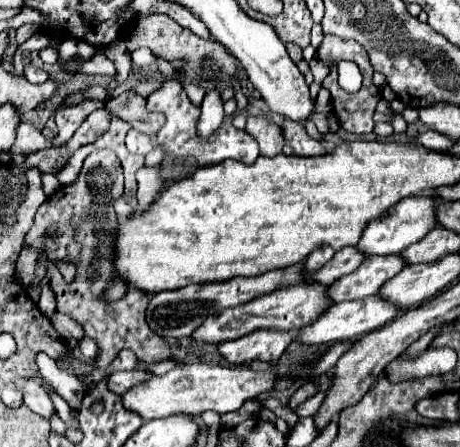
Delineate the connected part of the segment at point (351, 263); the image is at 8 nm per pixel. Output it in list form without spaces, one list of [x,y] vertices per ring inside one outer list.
[[[343,247],[331,261],[327,261],[327,265],[323,265],[323,269],[319,269],[319,273],[307,273],[307,269],[303,269],[303,281],[331,285],[339,277],[355,271],[363,263],[363,259],[365,255],[359,253],[355,247]]]

